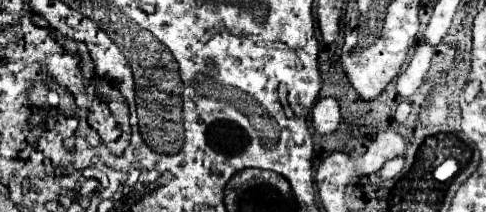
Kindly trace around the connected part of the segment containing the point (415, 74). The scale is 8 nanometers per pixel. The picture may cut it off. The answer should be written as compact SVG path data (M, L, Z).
M422 43L416 47L416 53L412 55L410 63L406 65L406 69L396 79L396 91L400 97L410 97L422 85L428 69L430 69L432 53L434 53L432 45Z

